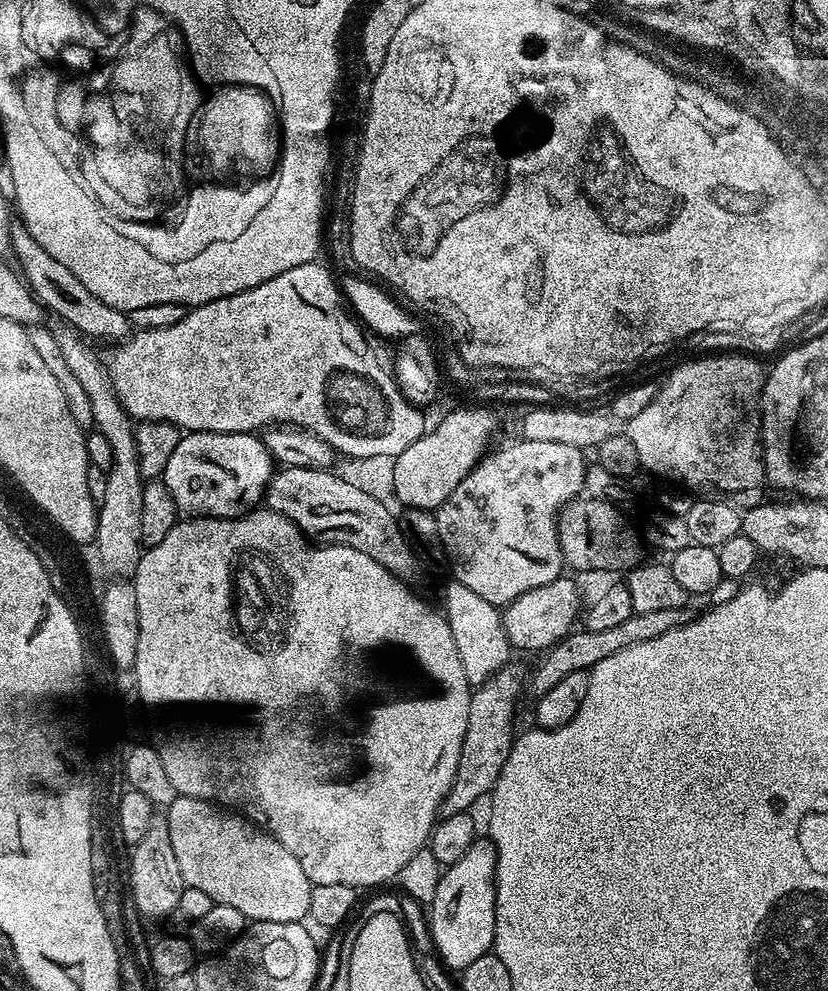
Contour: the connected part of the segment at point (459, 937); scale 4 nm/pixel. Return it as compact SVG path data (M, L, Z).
M477 838L458 862L443 869L438 894L434 894L434 902L430 906L434 952L444 959L446 967L463 970L470 966L470 962L493 951L495 909L496 848L491 839Z

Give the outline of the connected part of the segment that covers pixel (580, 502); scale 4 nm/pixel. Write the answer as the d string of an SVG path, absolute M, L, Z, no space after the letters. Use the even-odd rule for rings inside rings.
M577 498L560 509L556 517L558 542L564 563L576 572L620 572L631 569L641 559L641 541L635 527L628 525L617 505L599 498ZM624 568L624 569L623 569ZM576 571L576 572L575 572Z

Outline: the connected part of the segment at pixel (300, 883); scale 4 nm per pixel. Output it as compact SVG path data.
M177 795L176 801L167 808L166 819L170 830L170 846L174 846L174 858L178 858L178 870L182 870L182 878L187 887L194 890L203 890L206 894L210 894L212 901L217 904L234 906L234 910L242 910L244 919L248 922L261 920L262 922L294 922L298 924L308 916L313 884L310 882L310 878L306 878L306 870L302 870L298 858L294 858L294 854L290 854L290 850L286 850L286 846L277 842L265 829L253 824L251 820L237 814L235 811L213 804L211 800L199 800L198 798L182 795Z

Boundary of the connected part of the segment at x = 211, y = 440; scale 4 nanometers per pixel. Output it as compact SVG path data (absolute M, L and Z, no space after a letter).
M189 432L174 446L162 479L174 498L177 513L192 518L231 518L253 511L265 499L273 471L272 453L259 435Z

